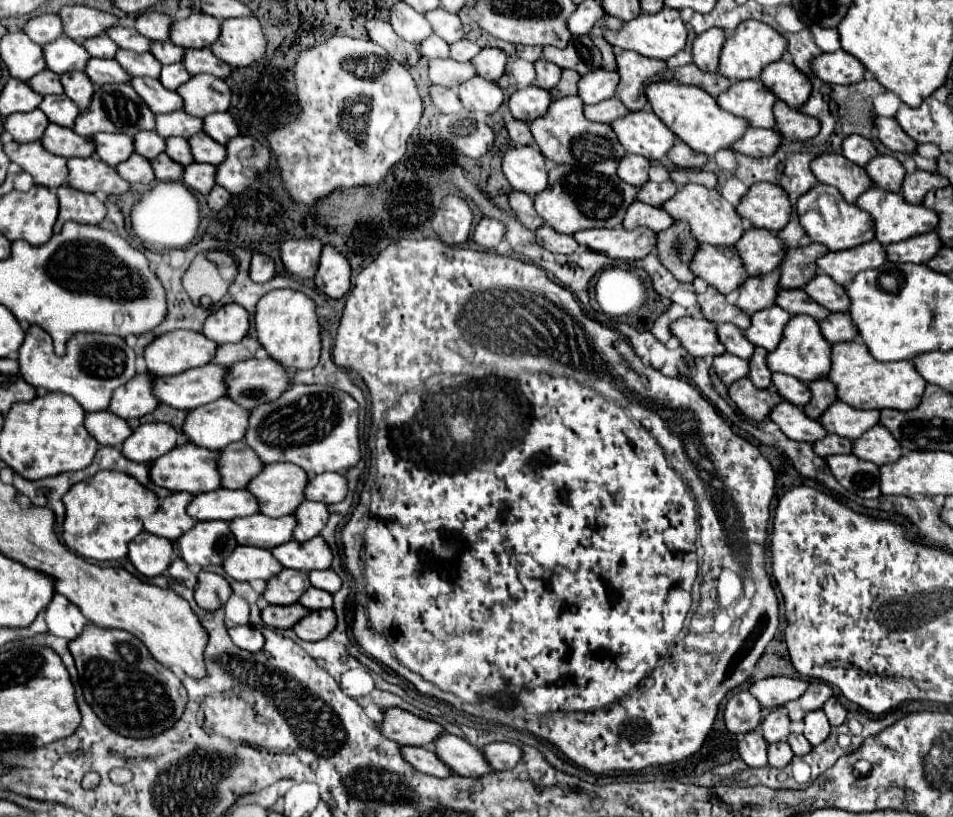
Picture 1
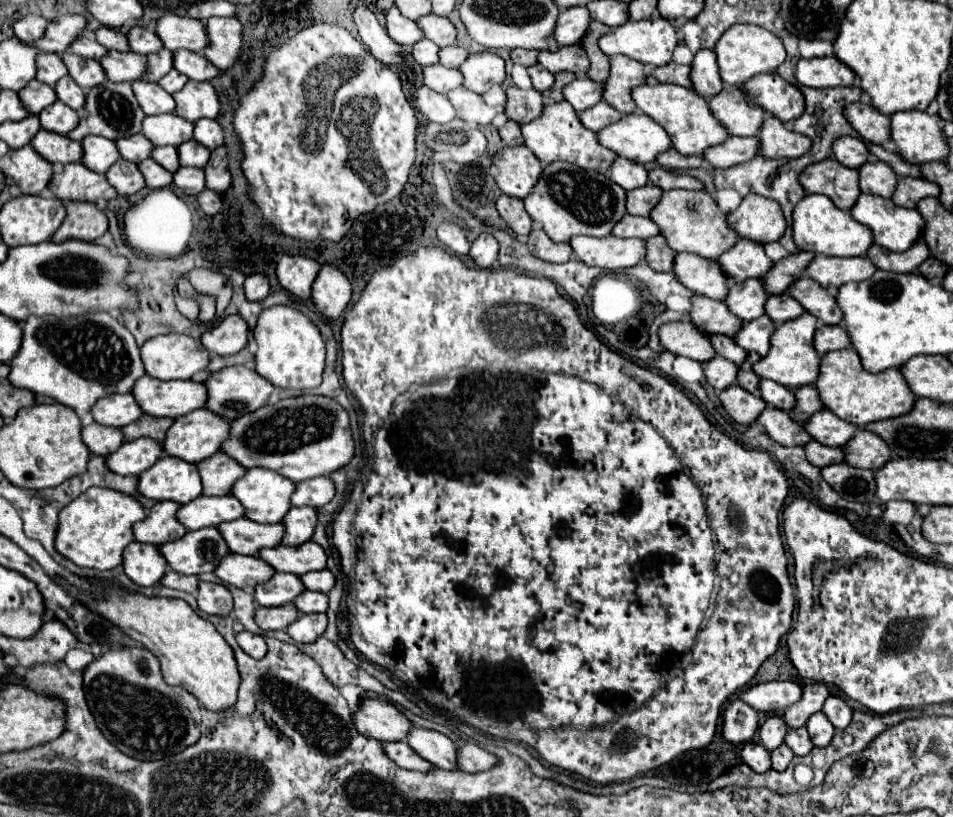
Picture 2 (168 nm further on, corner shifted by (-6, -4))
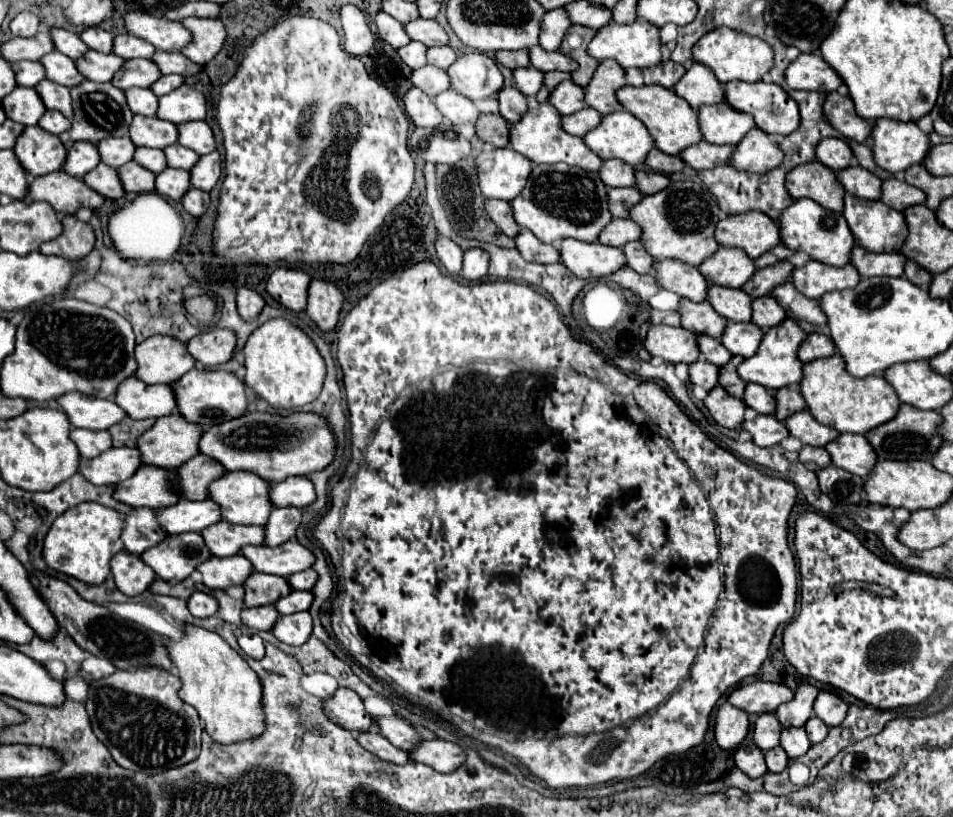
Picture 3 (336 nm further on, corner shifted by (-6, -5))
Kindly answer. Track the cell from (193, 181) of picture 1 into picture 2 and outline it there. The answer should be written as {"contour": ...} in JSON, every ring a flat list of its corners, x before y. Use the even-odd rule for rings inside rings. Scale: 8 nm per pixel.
{"contour":[[179,168,175,172,175,178,173,178,173,184,183,190,185,194,191,194,191,196,197,196,203,192,205,188,205,174,199,170,199,168]]}

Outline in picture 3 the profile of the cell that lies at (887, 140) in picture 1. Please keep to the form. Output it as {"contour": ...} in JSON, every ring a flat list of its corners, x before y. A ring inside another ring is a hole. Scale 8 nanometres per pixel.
{"contour":[[837,91,827,93,823,113,825,113,825,119,829,121,829,125,833,125,833,129,837,129,843,137,853,139,857,143,869,141,871,123,867,123,865,119,861,119,855,113,855,105,849,97,839,95]]}

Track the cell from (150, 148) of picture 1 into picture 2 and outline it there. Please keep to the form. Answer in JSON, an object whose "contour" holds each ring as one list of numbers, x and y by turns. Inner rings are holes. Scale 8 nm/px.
{"contour":[[135,134,135,136,129,136,129,138,123,138,123,140,117,140,117,146,119,146,119,152,125,160,131,160,131,162,141,162,141,160,147,160,151,158,151,152,153,152,153,144,149,144,149,140,143,136,143,134]]}

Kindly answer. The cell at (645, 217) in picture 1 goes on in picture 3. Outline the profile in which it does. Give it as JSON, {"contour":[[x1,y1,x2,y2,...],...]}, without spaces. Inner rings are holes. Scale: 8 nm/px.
{"contour":[[613,219,605,225,603,233,599,235,599,243,611,247,623,247,629,241,637,241,641,237,641,229,631,219]]}

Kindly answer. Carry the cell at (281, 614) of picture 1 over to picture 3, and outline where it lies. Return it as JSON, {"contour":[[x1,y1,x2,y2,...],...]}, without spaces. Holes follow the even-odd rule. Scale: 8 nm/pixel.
{"contour":[[273,605,243,609,243,613,241,613,243,625,247,625,251,629,261,629,261,631,269,631,277,619,279,619,279,613]]}

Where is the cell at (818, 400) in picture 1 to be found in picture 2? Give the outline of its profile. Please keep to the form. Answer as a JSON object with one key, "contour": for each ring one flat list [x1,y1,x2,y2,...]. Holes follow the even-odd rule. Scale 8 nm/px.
{"contour":[[801,386,801,388,795,390,795,396,797,396,795,418,801,424,805,424,809,420,809,416,813,416,817,410,823,408,821,398,817,396,817,388,815,386]]}

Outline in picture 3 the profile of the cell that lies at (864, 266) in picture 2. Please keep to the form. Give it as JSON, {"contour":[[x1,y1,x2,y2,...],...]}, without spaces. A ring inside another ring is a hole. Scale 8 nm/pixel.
{"contour":[[807,261,803,267,797,267,791,273,791,283,799,293,809,299,819,299,821,293,827,291,841,291,857,285,861,277,853,265,831,267,819,261]]}

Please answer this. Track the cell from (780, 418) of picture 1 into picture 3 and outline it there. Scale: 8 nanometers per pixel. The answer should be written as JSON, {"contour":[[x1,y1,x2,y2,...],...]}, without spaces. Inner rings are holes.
{"contour":[[757,415,751,421,743,421,741,429,747,431,751,435,751,441,759,447,773,447,789,435,783,423,771,415]]}

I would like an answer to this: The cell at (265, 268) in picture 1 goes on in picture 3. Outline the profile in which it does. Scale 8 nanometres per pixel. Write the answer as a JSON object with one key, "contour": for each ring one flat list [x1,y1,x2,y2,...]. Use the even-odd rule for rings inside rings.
{"contour":[[239,289,237,291,237,313,243,321,255,319,263,307,265,307,265,301,257,291,253,291,253,289]]}

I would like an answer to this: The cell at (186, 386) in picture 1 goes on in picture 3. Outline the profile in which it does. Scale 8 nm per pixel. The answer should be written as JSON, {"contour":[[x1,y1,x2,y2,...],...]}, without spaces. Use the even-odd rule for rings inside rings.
{"contour":[[129,377,121,387,117,387,115,403,131,419,157,419,171,415,177,409,169,385,145,385,137,377]]}

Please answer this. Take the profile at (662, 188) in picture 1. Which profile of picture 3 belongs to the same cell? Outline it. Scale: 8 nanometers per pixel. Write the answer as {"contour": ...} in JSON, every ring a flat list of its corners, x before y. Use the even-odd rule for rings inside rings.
{"contour":[[609,189,609,211,613,215,627,215,637,201,641,201,641,193,637,189]]}

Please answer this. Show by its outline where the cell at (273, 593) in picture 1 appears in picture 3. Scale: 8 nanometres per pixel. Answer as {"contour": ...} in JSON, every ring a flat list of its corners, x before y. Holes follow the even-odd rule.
{"contour":[[251,573,243,583,245,589,245,607,273,605,277,599,291,593,289,583,283,577,273,577,267,573]]}

